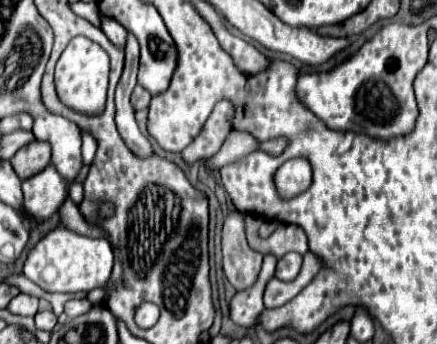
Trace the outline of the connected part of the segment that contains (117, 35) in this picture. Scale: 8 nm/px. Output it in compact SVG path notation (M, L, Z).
M101 17L101 29L103 29L103 33L109 37L109 41L111 41L115 47L125 49L125 43L127 43L127 31L125 31L115 19Z

